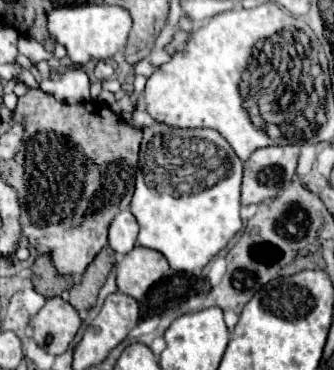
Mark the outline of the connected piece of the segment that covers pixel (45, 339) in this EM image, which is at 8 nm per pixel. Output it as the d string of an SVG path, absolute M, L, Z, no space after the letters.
M48 298L44 308L30 320L32 338L48 354L64 354L74 340L82 320L76 308L62 298Z

